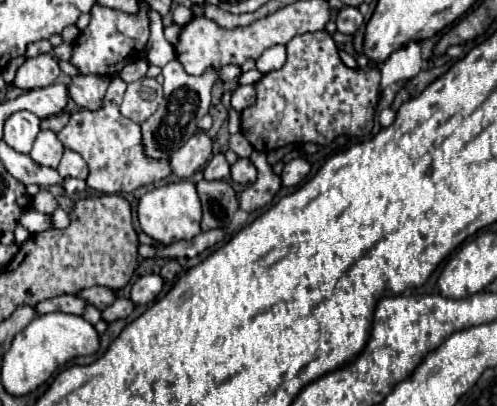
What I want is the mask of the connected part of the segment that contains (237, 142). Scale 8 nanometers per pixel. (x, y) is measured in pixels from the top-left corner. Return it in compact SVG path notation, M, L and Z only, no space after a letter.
M236 132L236 134L232 134L230 136L230 148L240 156L240 158L250 158L250 154L252 154L252 144L244 138L244 134L242 132Z

